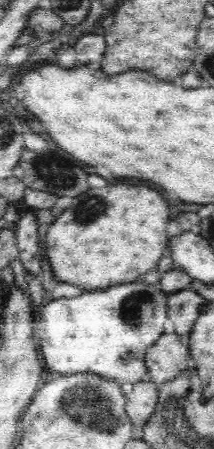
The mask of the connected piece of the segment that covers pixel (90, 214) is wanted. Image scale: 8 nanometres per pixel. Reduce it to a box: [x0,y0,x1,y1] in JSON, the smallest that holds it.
[46,185,170,289]

